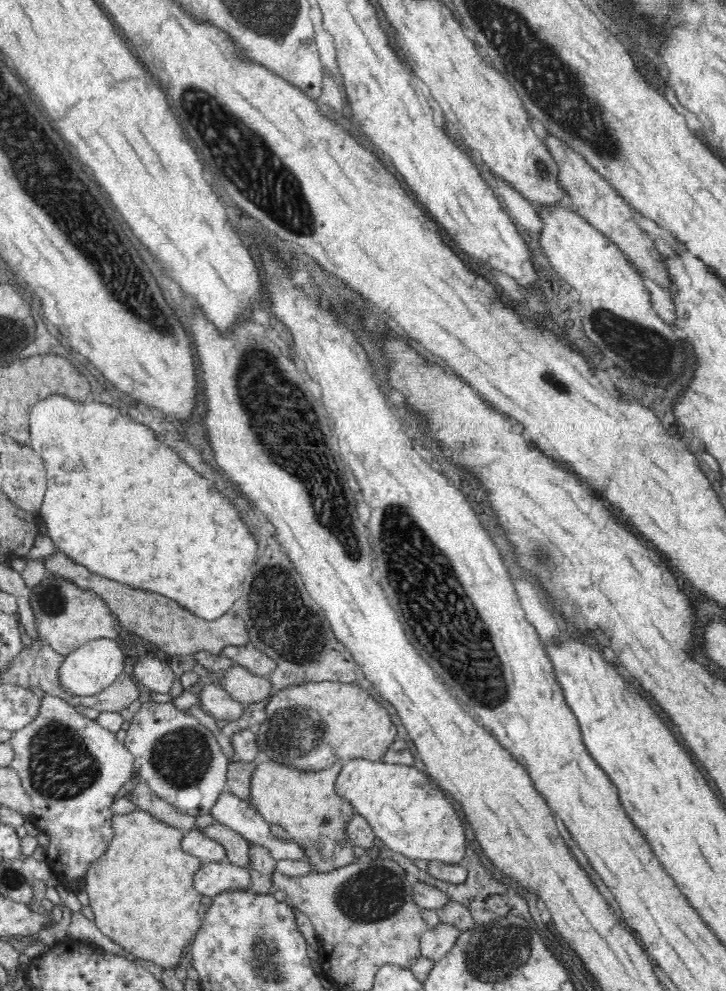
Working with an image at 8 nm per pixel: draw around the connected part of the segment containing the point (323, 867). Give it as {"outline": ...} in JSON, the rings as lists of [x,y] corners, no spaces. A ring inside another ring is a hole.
{"outline":[[[258,762],[250,780],[249,804],[272,825],[280,825],[289,838],[308,855],[312,871],[324,872],[357,863],[352,851],[354,843],[348,838],[346,828],[355,810],[348,801],[336,793],[334,782],[340,774],[342,763],[333,763],[320,771],[293,770],[280,762]]]}

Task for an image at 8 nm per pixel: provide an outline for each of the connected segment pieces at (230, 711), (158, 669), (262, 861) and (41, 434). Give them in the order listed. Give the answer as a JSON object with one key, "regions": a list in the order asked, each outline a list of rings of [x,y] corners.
{"regions":[[[[206,685],[199,694],[200,706],[220,724],[229,721],[240,720],[244,714],[245,704],[238,702],[222,686]]],[[[152,656],[136,660],[134,676],[136,676],[134,680],[138,680],[136,684],[142,684],[145,688],[160,694],[168,694],[176,678],[170,664],[166,666],[164,662],[158,660],[158,657],[152,658]]],[[[254,843],[250,845],[250,889],[255,894],[271,894],[274,891],[272,877],[277,868],[277,861],[273,858],[271,852],[268,852],[267,848]]],[[[47,398],[46,401],[39,402],[38,405],[32,407],[29,418],[30,436],[32,436],[29,438],[29,446],[44,461],[46,474],[48,474],[48,492],[40,504],[40,513],[37,516],[46,525],[47,535],[52,539],[57,549],[68,555],[74,562],[86,566],[86,569],[100,574],[101,577],[124,582],[124,584],[138,588],[138,590],[160,592],[162,596],[176,601],[176,604],[181,608],[188,609],[192,615],[204,620],[216,620],[231,610],[233,604],[242,594],[242,582],[246,578],[246,572],[248,572],[250,564],[256,560],[258,544],[256,544],[254,536],[250,534],[246,522],[242,522],[238,508],[222,496],[224,492],[218,492],[220,486],[216,486],[216,480],[196,471],[180,456],[176,458],[176,452],[172,454],[168,450],[168,446],[160,444],[154,438],[153,425],[148,428],[136,426],[136,422],[128,422],[128,418],[124,418],[124,414],[116,414],[116,410],[108,410],[108,406],[92,406],[92,403],[74,402],[68,398]]]]}

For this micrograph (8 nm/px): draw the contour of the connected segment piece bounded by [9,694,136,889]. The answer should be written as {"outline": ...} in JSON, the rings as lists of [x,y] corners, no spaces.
{"outline":[[[46,694],[40,699],[40,710],[36,718],[28,722],[29,726],[13,731],[9,744],[13,747],[15,758],[12,769],[21,777],[25,792],[33,804],[33,812],[28,817],[32,831],[44,832],[50,836],[46,849],[46,862],[58,877],[60,884],[71,889],[80,889],[84,882],[85,872],[94,863],[112,840],[112,811],[116,795],[136,768],[135,758],[117,741],[116,733],[99,726],[96,720],[76,713],[74,706],[56,696]]]}

